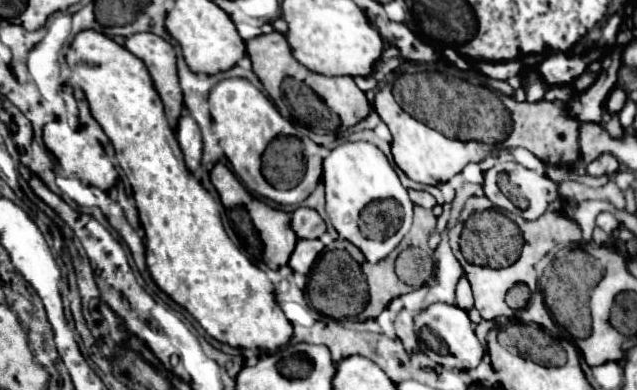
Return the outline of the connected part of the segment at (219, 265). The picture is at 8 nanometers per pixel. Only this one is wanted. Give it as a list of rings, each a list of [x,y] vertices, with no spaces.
[[[81,31],[75,37],[67,51],[67,63],[73,69],[79,87],[87,95],[93,117],[113,141],[119,165],[131,181],[135,205],[145,229],[147,265],[153,281],[175,303],[185,307],[213,339],[231,347],[247,349],[273,351],[277,347],[285,347],[293,337],[293,325],[275,299],[274,284],[280,279],[280,274],[271,272],[270,275],[270,269],[262,270],[225,233],[217,201],[203,189],[193,173],[185,169],[183,153],[177,145],[175,133],[169,129],[161,99],[153,89],[153,81],[149,81],[149,73],[145,73],[145,65],[141,65],[141,61],[137,61],[137,57],[133,57],[133,53],[125,47],[97,31]]]

